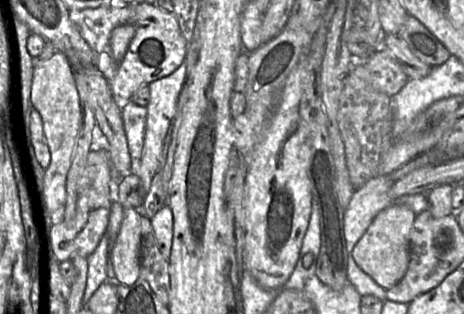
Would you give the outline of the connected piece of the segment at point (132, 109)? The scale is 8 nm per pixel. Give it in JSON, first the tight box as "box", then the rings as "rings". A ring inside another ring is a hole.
{"box":[120,100,147,161],"rings":[[[131,100],[120,104],[129,153],[133,161],[138,161],[144,147],[147,108],[139,106]]]}

